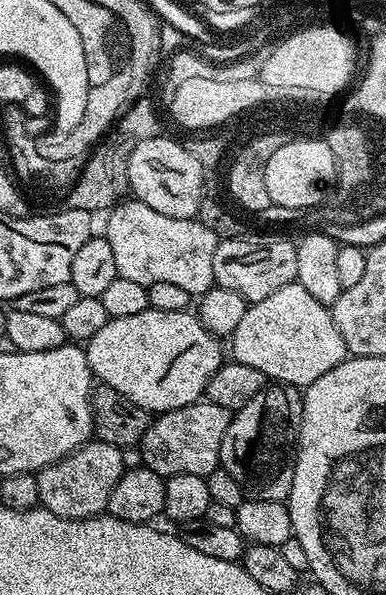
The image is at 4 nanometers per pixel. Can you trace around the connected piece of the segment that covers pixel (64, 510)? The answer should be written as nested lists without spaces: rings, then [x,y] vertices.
[[[91,441],[48,465],[36,475],[39,504],[56,513],[56,517],[65,519],[93,519],[95,515],[103,514],[124,470],[122,452],[123,448],[116,444]]]

